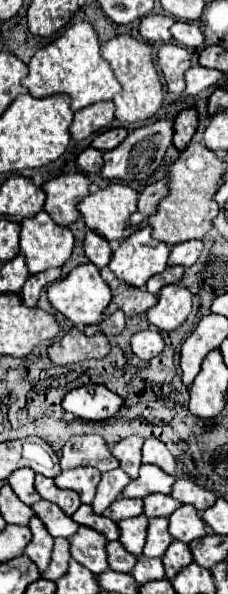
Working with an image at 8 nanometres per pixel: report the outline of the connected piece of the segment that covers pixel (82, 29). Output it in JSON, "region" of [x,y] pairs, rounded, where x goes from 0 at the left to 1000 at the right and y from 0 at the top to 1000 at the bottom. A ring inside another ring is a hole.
{"region":[[[355,35],[311,42],[276,59],[259,59],[215,76],[180,79],[127,103],[127,126],[101,143],[145,163],[215,163],[241,157],[294,157],[311,163],[311,184],[364,184],[399,173],[496,167],[531,153],[531,143],[487,116],[487,109],[434,89],[434,66],[399,39]]]}

